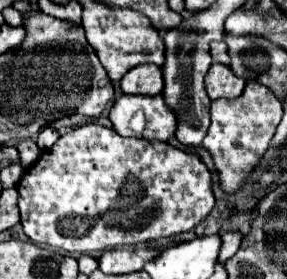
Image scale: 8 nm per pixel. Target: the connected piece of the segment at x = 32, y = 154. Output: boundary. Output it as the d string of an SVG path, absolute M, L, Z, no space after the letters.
M30 139L19 141L16 148L19 152L20 162L25 168L31 167L42 153L37 144Z

